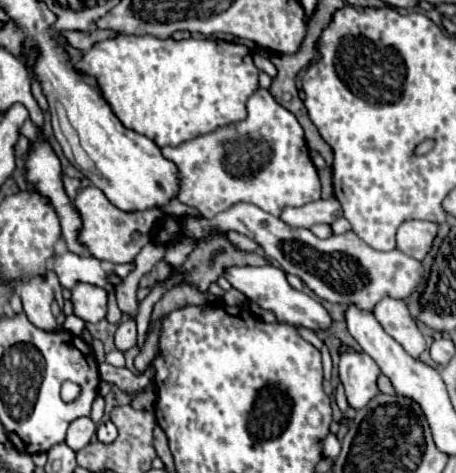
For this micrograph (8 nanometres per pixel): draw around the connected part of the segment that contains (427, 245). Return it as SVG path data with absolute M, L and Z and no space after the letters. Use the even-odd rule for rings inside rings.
M410 220L408 224L402 224L396 234L398 250L406 252L408 256L416 260L424 260L426 254L432 248L432 242L438 234L438 224L428 220Z

